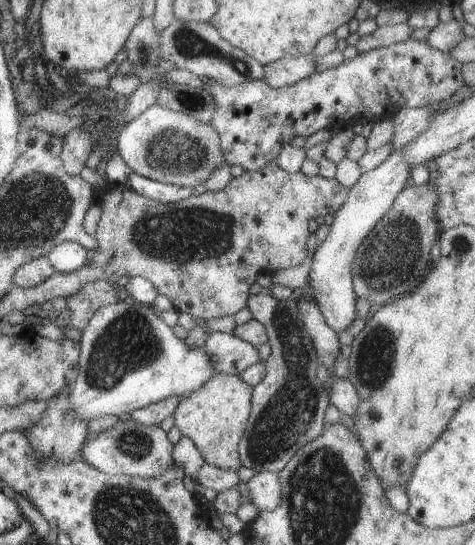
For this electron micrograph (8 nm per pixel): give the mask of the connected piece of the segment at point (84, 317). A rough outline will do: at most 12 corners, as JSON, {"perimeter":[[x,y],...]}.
{"perimeter":[[87,282],[66,299],[55,325],[82,332],[118,302],[113,284]]}

